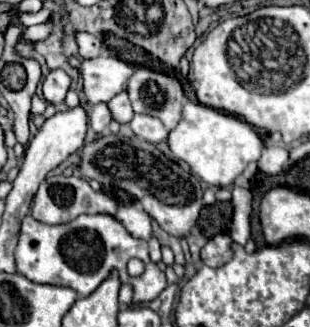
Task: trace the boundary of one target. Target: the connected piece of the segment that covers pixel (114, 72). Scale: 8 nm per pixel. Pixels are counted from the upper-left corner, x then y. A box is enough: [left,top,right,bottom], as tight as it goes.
[71,54,135,106]

